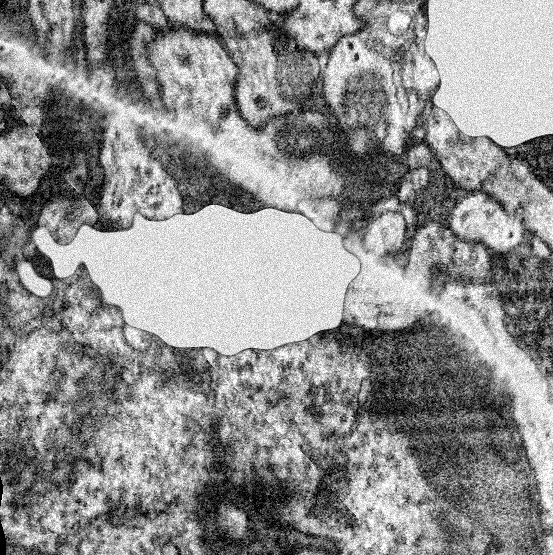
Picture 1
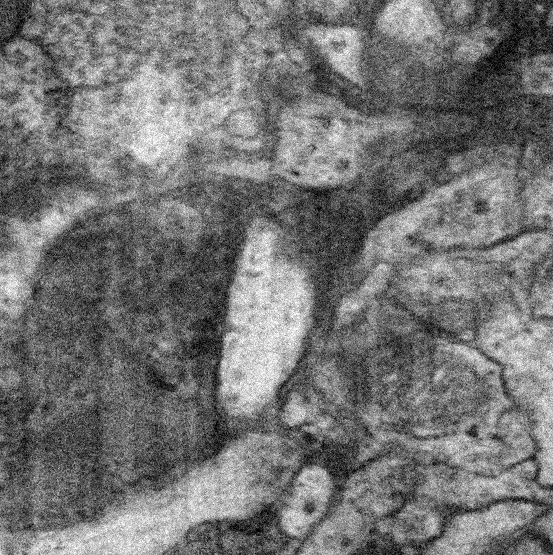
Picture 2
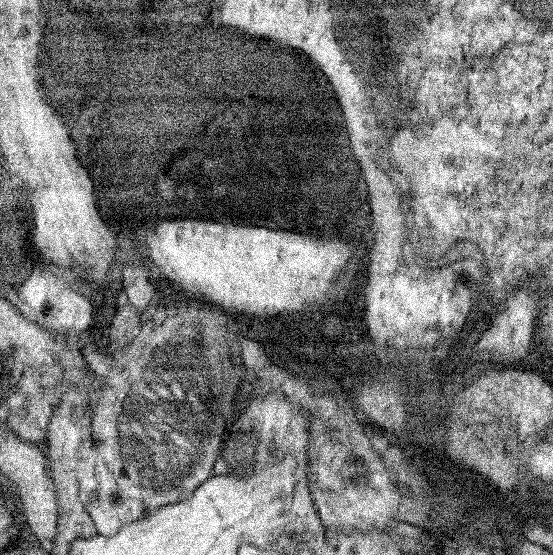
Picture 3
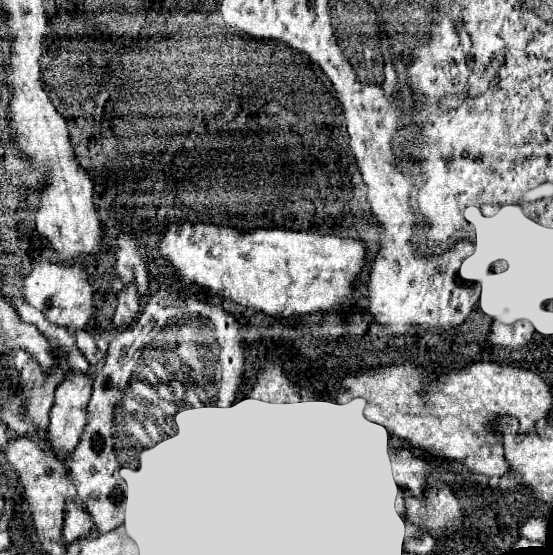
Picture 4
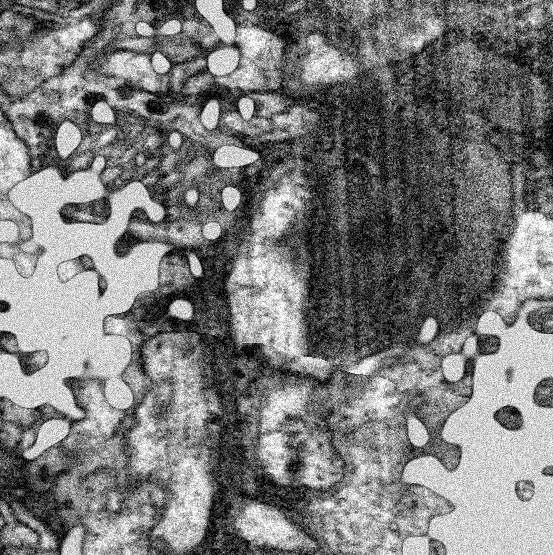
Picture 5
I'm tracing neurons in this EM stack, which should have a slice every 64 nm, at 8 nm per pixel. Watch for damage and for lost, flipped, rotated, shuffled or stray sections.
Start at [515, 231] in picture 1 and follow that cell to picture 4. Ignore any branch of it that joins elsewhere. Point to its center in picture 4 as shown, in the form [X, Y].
[63, 294]

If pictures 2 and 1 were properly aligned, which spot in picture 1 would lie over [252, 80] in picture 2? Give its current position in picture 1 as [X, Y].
[95, 322]

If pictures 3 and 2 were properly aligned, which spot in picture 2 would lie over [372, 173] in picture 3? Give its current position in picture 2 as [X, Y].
[172, 182]

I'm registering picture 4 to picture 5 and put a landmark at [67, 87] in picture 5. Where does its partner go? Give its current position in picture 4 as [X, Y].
[84, 468]

